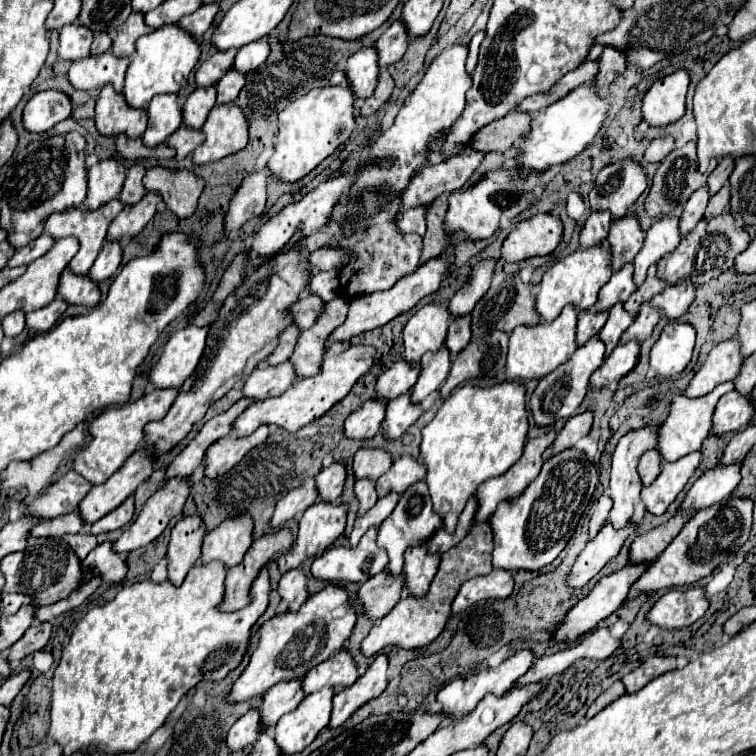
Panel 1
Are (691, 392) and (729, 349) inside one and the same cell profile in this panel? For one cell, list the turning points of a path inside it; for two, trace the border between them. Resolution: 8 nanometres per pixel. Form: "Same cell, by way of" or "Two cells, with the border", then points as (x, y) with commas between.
Same cell, by way of (722, 359)

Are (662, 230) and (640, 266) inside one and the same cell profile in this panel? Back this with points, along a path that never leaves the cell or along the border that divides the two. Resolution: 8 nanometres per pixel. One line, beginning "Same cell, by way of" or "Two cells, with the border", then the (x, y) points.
Same cell, by way of (655, 249)

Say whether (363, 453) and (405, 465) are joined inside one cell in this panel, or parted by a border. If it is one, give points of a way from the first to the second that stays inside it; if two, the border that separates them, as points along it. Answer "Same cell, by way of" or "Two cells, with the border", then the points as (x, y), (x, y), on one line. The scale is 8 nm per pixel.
Two cells, with the border (375, 481), (378, 480), (380, 476), (383, 476), (390, 469), (393, 459)

